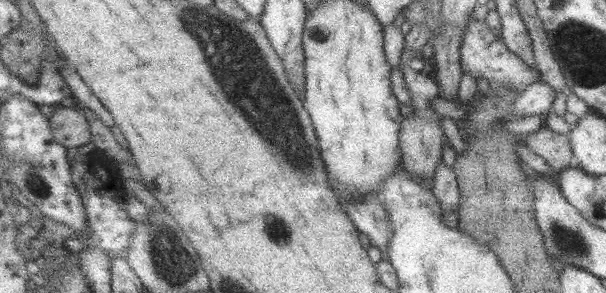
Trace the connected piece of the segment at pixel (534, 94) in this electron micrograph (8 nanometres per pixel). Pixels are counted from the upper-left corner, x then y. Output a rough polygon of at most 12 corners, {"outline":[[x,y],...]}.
{"outline":[[535,81],[514,98],[511,116],[545,116],[556,92]]}

